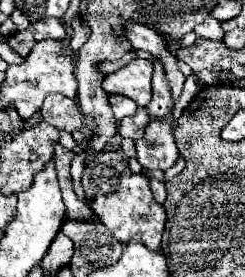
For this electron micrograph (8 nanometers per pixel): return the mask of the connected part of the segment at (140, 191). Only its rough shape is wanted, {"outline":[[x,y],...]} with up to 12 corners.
{"outline":[[123,154],[89,158],[91,210],[127,244],[161,250],[165,208]]}

